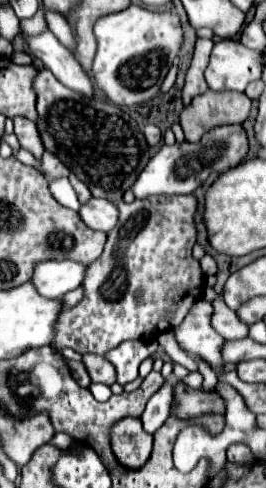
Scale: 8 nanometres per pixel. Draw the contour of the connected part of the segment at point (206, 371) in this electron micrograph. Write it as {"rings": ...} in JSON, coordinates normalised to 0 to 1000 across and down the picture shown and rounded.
{"rings":[[[741,740],[748,744],[748,764],[763,768],[763,797],[771,801],[801,801],[808,797],[808,789],[816,789],[816,768],[808,768],[808,760],[771,744],[771,740]]]}

